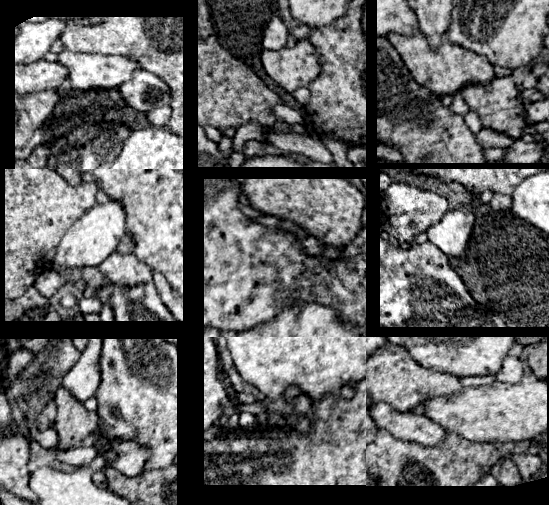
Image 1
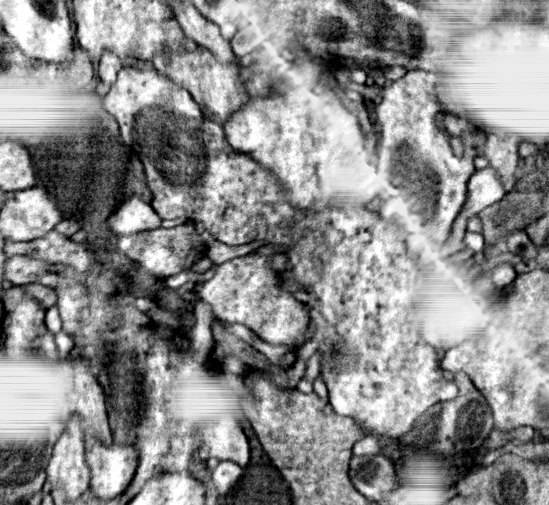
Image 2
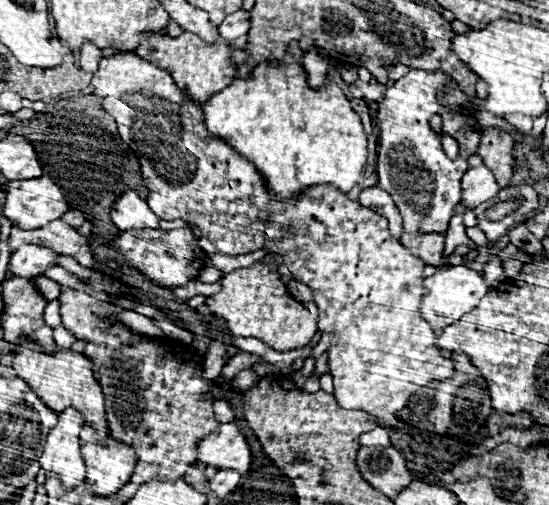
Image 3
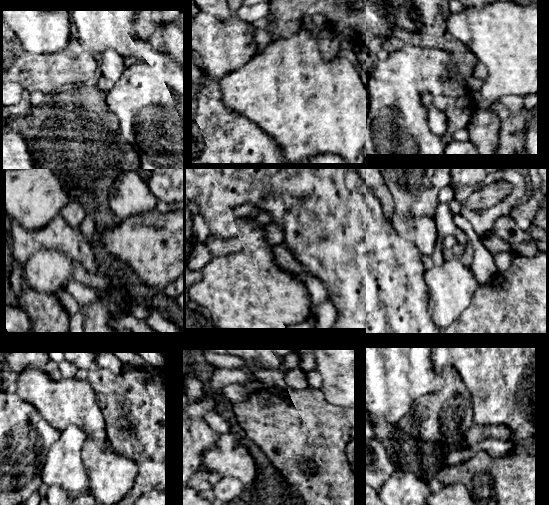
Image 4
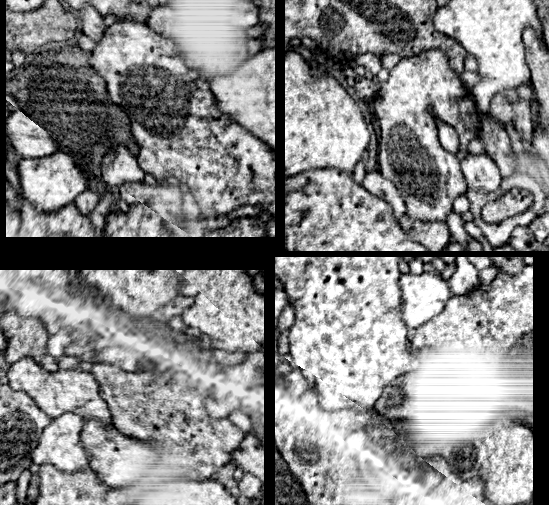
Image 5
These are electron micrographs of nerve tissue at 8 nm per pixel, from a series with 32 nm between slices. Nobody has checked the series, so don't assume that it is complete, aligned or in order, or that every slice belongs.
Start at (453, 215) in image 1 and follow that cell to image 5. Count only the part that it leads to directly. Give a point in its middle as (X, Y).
(121, 165)

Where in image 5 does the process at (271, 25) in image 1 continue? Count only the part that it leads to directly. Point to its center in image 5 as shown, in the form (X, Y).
(250, 486)

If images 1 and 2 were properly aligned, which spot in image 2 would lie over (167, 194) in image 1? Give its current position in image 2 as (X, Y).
(373, 328)

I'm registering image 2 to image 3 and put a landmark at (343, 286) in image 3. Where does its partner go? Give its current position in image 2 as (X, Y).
(354, 301)

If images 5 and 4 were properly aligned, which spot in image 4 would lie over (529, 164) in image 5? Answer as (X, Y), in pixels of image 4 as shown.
(512, 149)

